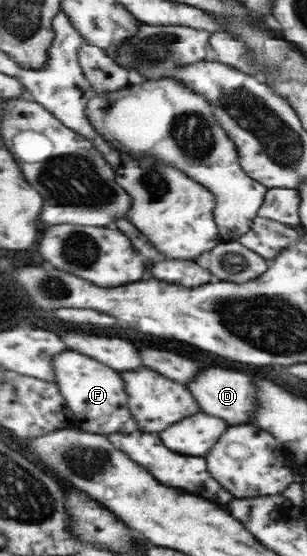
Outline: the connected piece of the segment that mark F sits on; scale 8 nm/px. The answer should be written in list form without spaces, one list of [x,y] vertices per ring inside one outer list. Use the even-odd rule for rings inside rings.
[[[73,350],[58,356],[53,366],[57,372],[57,387],[78,418],[78,427],[82,431],[107,436],[141,431],[130,411],[130,395],[126,392],[126,381],[120,371]]]

